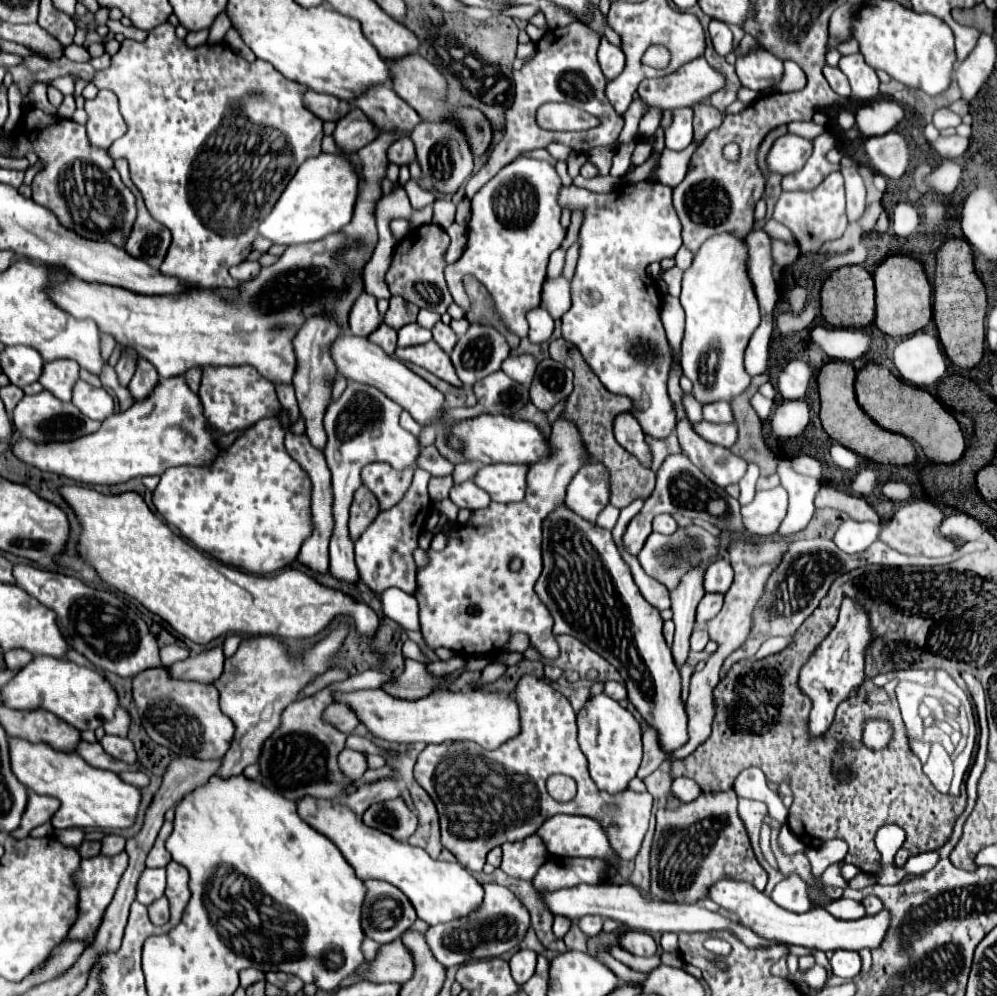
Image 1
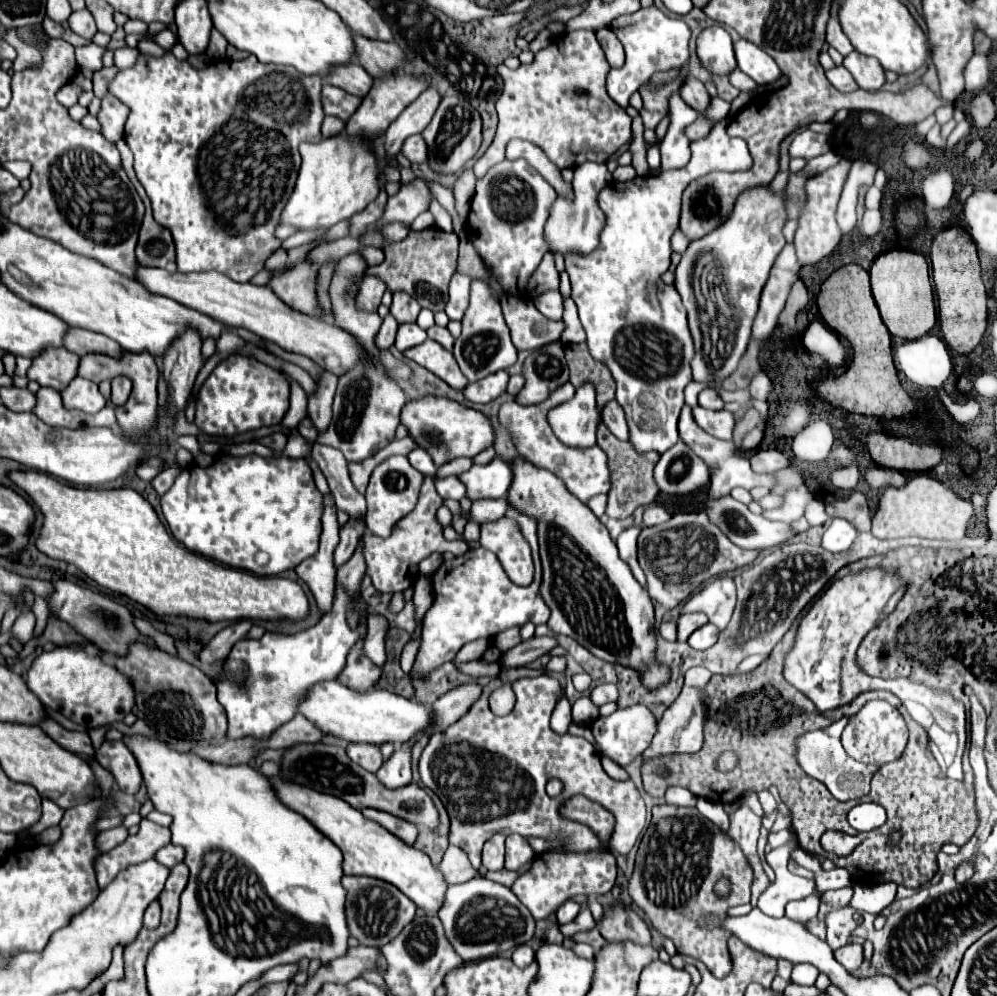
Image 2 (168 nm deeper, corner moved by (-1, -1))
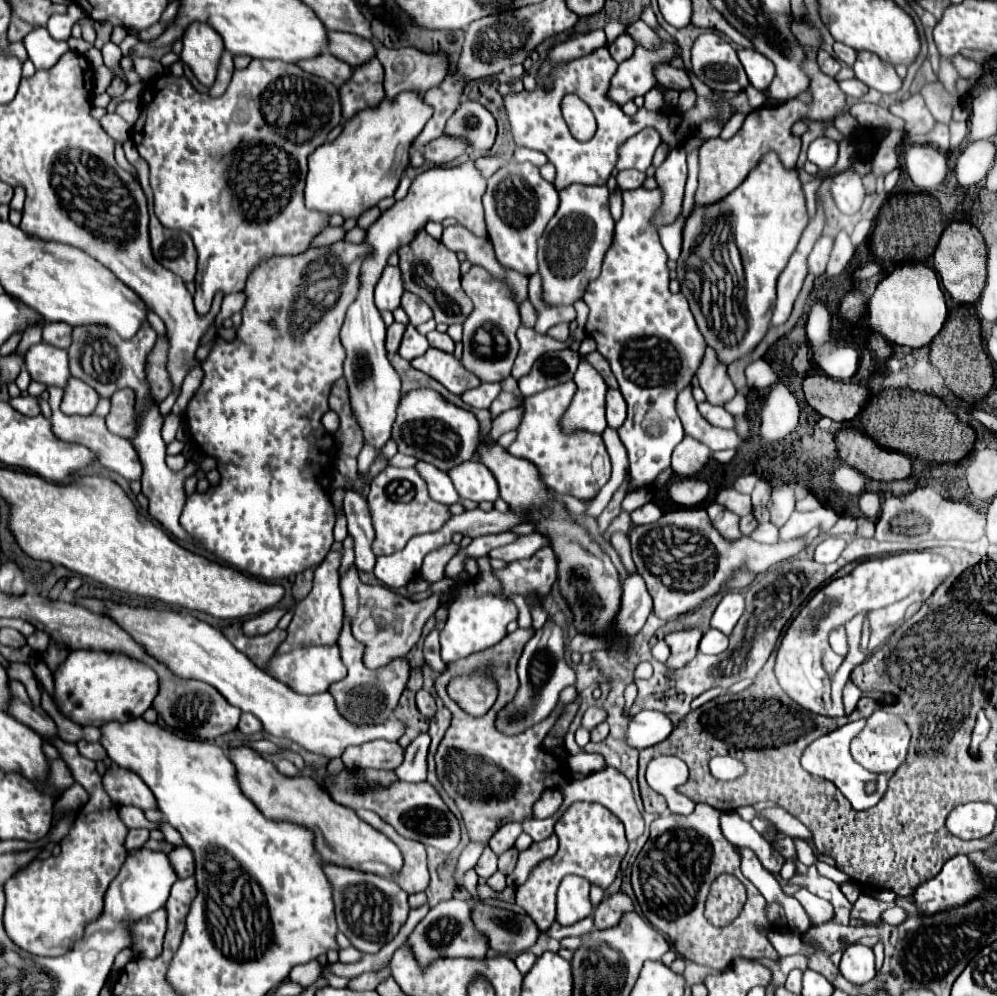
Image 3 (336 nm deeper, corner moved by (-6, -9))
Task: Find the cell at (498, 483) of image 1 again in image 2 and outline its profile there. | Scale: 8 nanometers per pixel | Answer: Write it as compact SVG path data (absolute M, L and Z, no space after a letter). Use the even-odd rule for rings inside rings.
M493 458L489 464L473 464L467 472L459 474L459 480L465 484L467 488L467 496L471 500L481 500L481 498L503 498L511 486L511 466L501 460L501 458Z

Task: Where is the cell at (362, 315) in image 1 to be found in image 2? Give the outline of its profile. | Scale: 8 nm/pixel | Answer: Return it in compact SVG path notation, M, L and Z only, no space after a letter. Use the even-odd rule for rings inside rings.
M365 276L359 286L359 306L363 310L377 310L385 290L387 290L387 286L385 286L385 282L381 282L381 278Z

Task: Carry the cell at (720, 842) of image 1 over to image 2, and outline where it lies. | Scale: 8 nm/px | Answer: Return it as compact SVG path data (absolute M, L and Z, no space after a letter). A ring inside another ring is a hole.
M669 804L653 806L653 818L641 838L635 870L629 878L629 894L653 928L673 940L677 952L705 962L719 978L721 972L731 968L731 956L727 952L731 934L729 930L717 930L717 926L705 930L699 920L709 914L725 918L731 906L747 904L751 898L751 880L753 872L741 850L711 820L699 814L697 808L673 808ZM723 876L731 880L731 894L727 900L713 896L713 884Z

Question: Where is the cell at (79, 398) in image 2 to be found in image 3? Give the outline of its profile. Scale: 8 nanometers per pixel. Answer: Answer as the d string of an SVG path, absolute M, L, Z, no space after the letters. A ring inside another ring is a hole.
M70 378L66 390L64 390L64 400L62 400L62 412L64 414L78 414L78 416L90 416L96 406L98 406L100 396L88 386L86 382L78 378Z

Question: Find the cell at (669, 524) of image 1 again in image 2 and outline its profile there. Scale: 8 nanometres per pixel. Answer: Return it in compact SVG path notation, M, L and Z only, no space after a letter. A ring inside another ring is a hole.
M649 506L649 508L645 508L645 512L643 512L643 526L661 524L661 522L669 520L669 516L671 516L671 514L669 514L665 508L661 508L661 506Z

